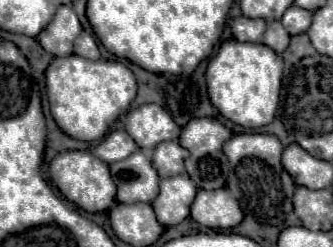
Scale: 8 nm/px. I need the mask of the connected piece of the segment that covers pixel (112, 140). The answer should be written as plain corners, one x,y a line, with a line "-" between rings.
111,131
95,149
93,155
97,155
105,163
115,163
125,157
129,157
137,149
137,143
125,133
125,131

